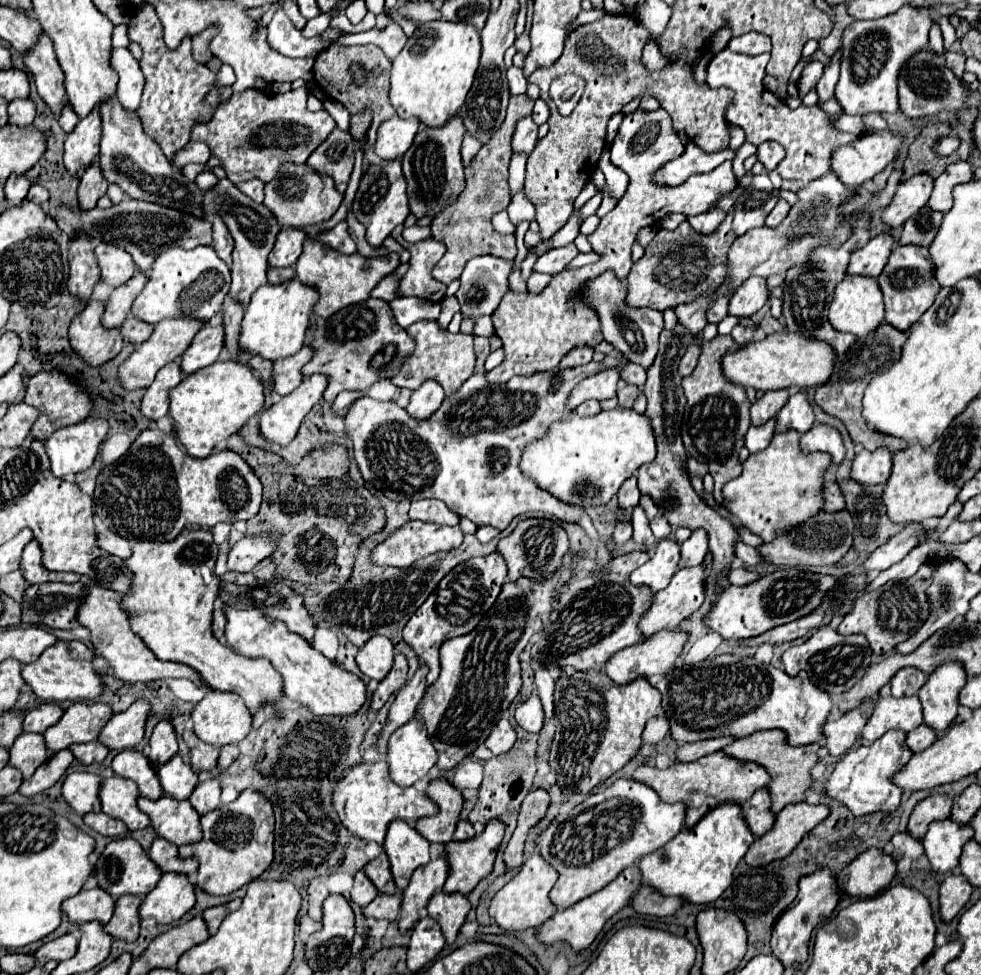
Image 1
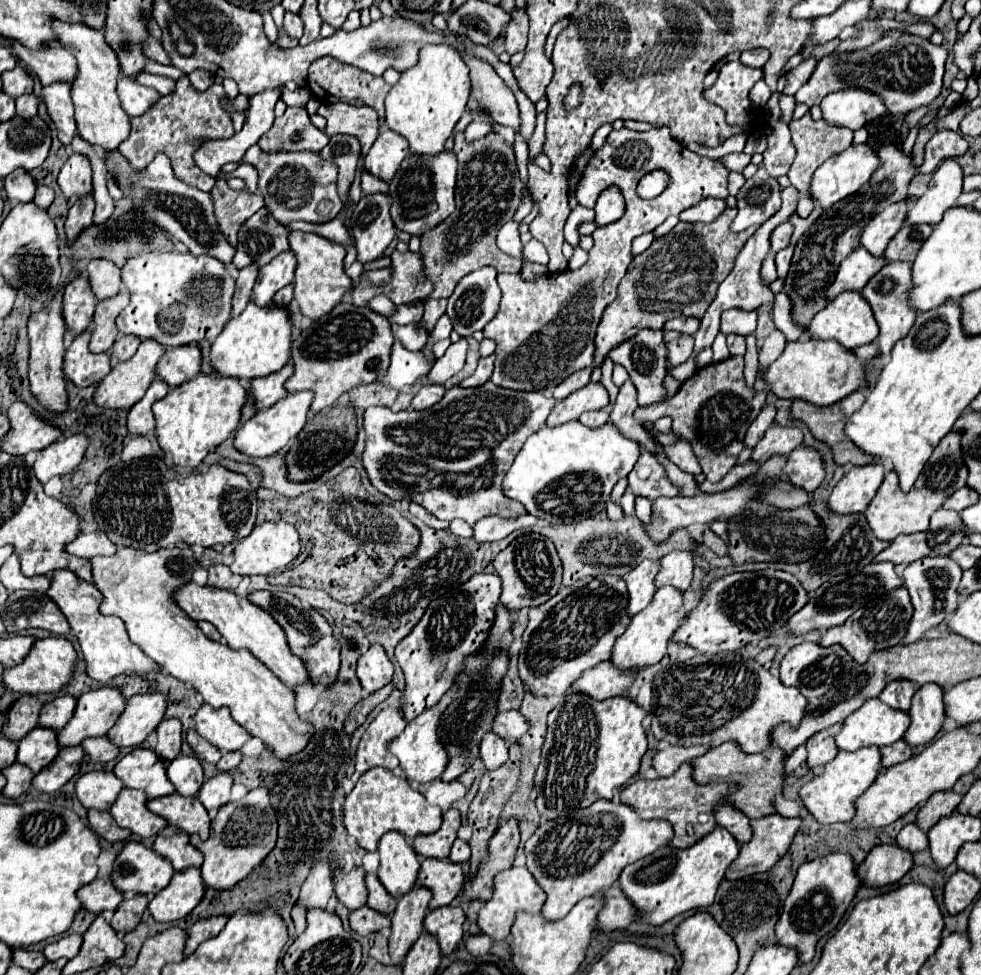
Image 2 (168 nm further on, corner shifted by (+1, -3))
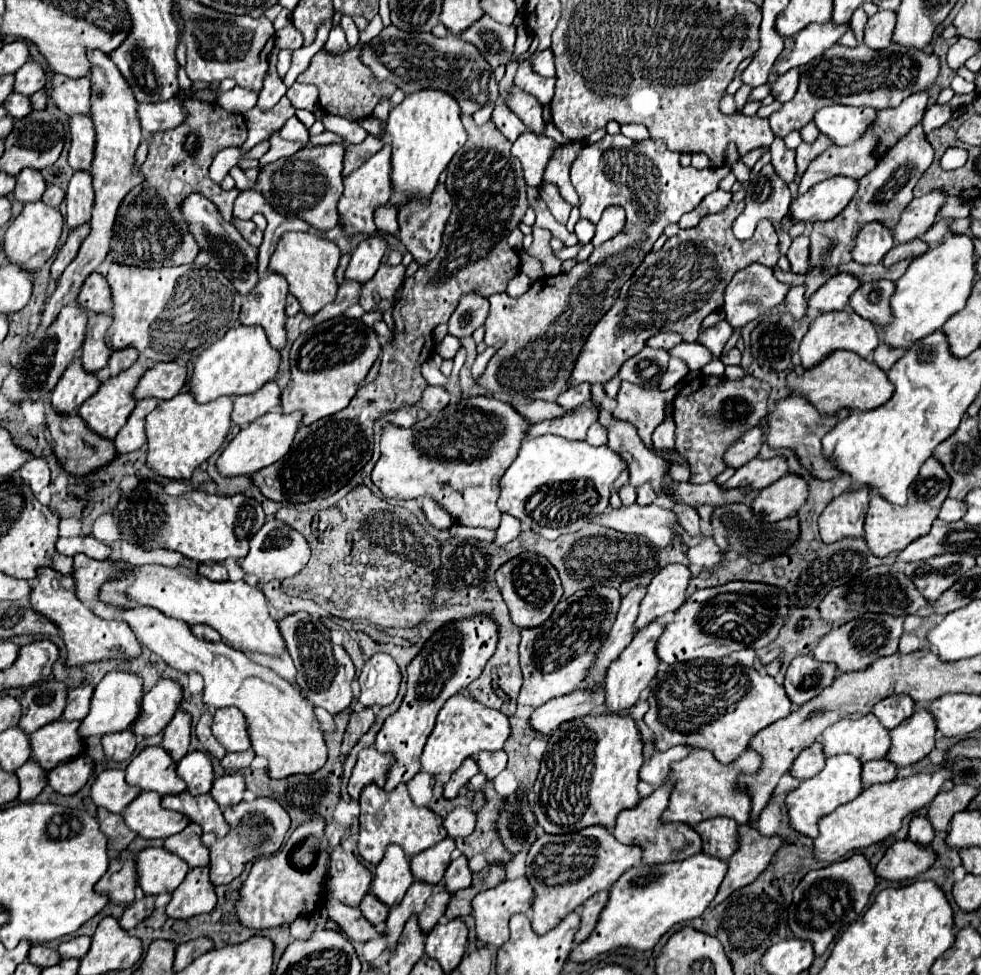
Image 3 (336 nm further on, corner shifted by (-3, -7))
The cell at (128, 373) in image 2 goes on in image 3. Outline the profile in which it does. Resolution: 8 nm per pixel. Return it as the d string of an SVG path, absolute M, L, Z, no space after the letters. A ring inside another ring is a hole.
M135 363L135 367L121 371L117 377L111 377L79 407L77 415L93 433L113 441L135 407L133 389L143 373L145 369Z

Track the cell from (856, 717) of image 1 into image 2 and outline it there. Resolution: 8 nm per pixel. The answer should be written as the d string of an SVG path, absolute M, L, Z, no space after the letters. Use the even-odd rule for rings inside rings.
M823 729L819 733L815 733L809 741L807 741L807 765L809 767L819 767L819 765L825 765L829 763L837 753L839 749L835 747L835 735L839 731L837 729Z

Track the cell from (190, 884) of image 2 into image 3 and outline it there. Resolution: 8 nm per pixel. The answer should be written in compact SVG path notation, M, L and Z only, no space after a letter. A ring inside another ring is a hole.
M195 867L185 881L173 891L167 905L167 915L173 919L187 919L199 913L209 913L217 903L213 883L209 881L209 867Z

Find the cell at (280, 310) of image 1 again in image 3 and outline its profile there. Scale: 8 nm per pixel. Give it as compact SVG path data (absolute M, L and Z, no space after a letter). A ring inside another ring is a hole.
M235 327L225 333L217 343L207 347L195 361L193 375L187 381L189 393L197 403L209 403L221 395L247 395L255 393L277 375L279 351L273 349L261 327Z

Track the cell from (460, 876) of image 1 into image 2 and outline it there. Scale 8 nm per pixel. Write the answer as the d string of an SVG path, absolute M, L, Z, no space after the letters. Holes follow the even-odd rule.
M423 859L419 871L419 885L425 885L433 891L429 909L449 905L467 883L469 875L463 871L463 863L453 863L449 859Z

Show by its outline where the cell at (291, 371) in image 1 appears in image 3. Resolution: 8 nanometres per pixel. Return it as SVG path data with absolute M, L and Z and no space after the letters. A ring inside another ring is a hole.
M275 381L265 383L265 387L261 387L255 393L249 395L239 395L233 399L233 415L231 421L239 427L249 425L253 419L265 415L271 407L279 405L279 395L281 389Z

